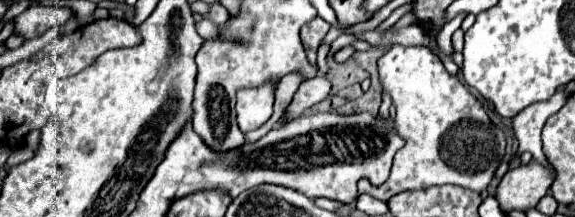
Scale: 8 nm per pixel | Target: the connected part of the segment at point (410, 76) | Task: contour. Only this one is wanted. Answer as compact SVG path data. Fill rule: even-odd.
M392 46L380 60L378 60L380 80L384 90L390 92L392 102L396 106L396 130L406 140L404 148L398 150L394 156L394 166L390 178L378 187L369 187L366 179L358 182L360 193L372 194L378 200L390 200L394 194L406 190L420 190L434 184L454 184L462 188L470 188L474 192L484 192L494 178L496 168L500 166L502 158L506 156L506 136L504 132L494 126L484 112L480 100L468 92L468 88L452 74L446 72L440 58L426 46Z

